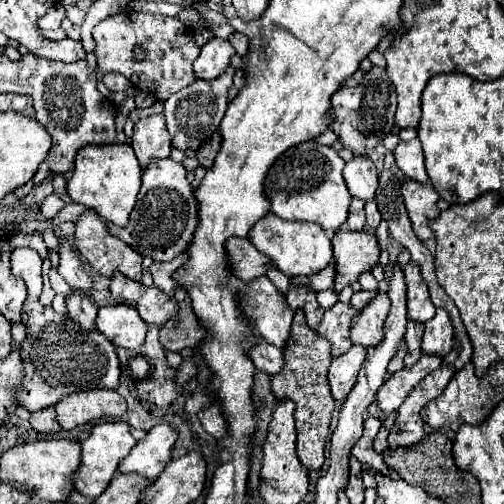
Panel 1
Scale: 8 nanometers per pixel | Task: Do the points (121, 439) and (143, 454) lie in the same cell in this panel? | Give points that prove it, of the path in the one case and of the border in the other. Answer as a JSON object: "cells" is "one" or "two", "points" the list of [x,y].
{"cells":"two","points":[[117,473],[120,463],[130,454],[130,451],[133,450],[135,446],[137,446],[138,438]]}

